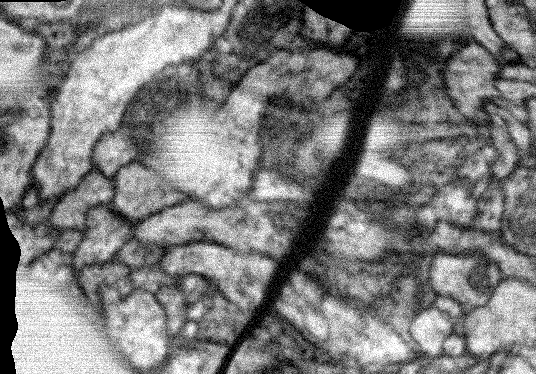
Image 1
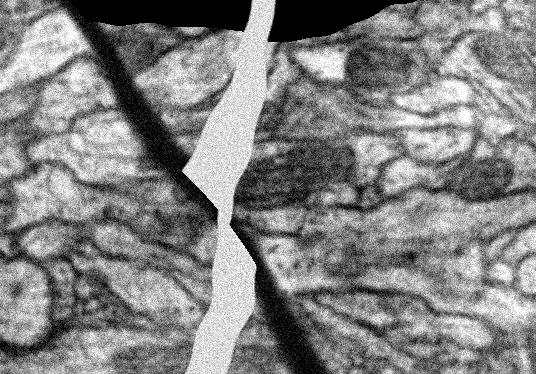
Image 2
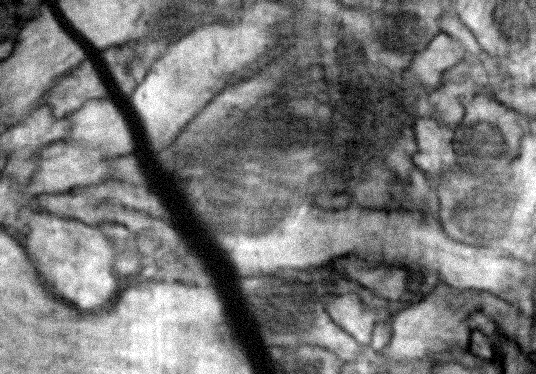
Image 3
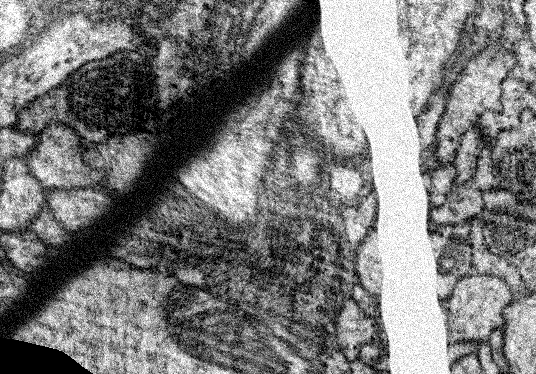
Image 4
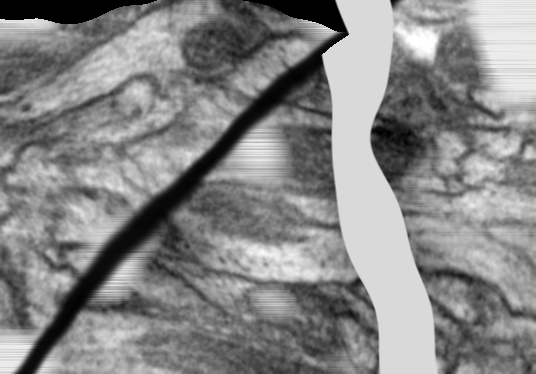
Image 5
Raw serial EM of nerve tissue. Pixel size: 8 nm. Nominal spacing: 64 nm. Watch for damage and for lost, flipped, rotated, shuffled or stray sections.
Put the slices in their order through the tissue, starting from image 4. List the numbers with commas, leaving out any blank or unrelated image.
4, 1, 3, 5, 2

